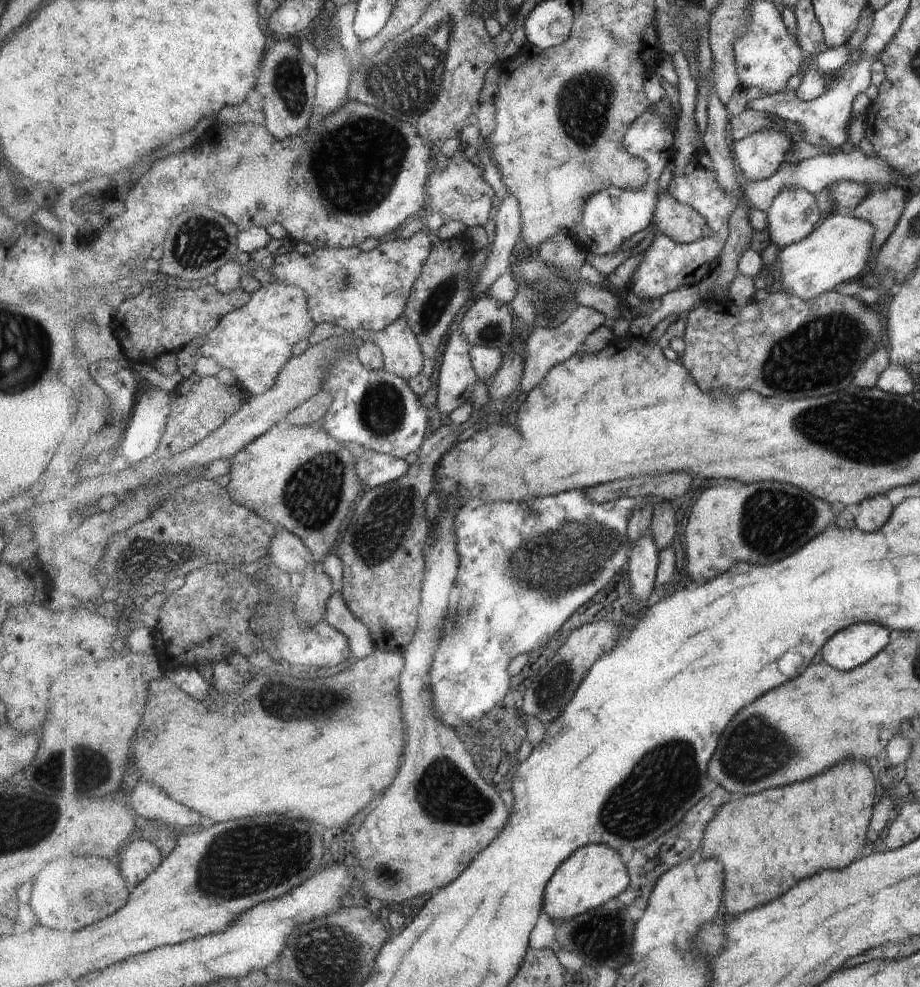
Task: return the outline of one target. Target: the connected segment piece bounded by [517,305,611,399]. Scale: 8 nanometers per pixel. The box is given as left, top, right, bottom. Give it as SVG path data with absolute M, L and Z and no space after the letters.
M579 305L579 309L569 316L567 322L563 322L563 325L555 330L533 327L532 331L529 332L529 338L526 343L526 368L524 369L524 379L520 386L520 391L517 396L521 399L521 392L531 392L535 386L539 386L547 374L551 371L551 368L562 364L584 350L585 340L597 330L599 327L603 327L606 324L610 325L611 321L609 316L605 316L603 312L598 312L595 308L585 307Z

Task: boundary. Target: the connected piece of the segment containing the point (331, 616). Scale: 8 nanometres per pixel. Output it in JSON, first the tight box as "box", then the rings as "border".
{"box":[326,586,377,661],"border":[[[336,586],[333,596],[327,600],[326,622],[348,637],[352,659],[359,661],[369,658],[377,649],[373,638],[370,638],[367,626],[360,622],[347,607],[341,586]]]}

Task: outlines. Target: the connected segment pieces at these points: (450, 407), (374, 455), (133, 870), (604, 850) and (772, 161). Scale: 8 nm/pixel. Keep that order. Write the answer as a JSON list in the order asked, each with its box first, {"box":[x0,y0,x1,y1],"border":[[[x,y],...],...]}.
[{"box":[437,324,481,422],"border":[[[456,324],[449,344],[443,350],[439,404],[437,410],[445,422],[457,408],[469,403],[475,384],[481,379],[473,368],[469,350],[471,345]]]},{"box":[357,450,411,488],"border":[[[364,450],[364,454],[357,458],[357,474],[366,488],[378,488],[401,480],[409,474],[411,465],[405,460],[392,455],[379,454],[373,450]]]},{"box":[117,838,163,887],"border":[[[139,838],[127,843],[117,862],[125,879],[134,887],[148,880],[161,867],[163,858],[151,840]]]},{"box":[545,845,631,921],"border":[[[587,845],[574,852],[549,881],[545,892],[545,912],[553,921],[567,921],[607,904],[623,894],[631,879],[619,852],[607,845]]]},{"box":[732,128,794,182],"border":[[[777,128],[763,130],[732,143],[739,170],[753,182],[768,180],[777,174],[787,150],[794,143]]]}]

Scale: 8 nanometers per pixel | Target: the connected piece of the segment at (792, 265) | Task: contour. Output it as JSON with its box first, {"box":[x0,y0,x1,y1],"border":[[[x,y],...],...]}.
{"box":[775,214,873,302],"border":[[[836,214],[823,219],[808,238],[802,242],[783,247],[778,254],[775,273],[783,287],[805,302],[819,298],[834,290],[837,284],[852,282],[863,270],[869,246],[871,246],[873,227],[865,220],[853,218],[851,214]]]}

